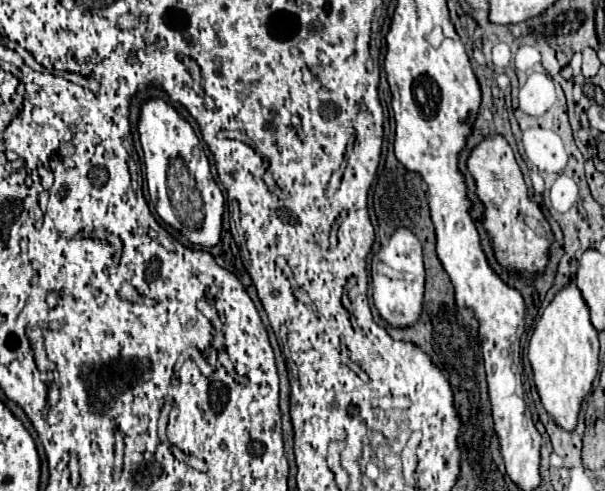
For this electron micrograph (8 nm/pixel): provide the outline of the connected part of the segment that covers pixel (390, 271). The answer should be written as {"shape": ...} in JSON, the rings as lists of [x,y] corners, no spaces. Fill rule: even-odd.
{"shape":[[[397,229],[389,243],[385,243],[373,257],[373,301],[385,323],[397,329],[413,327],[421,317],[423,307],[423,249],[421,241],[409,229]]]}

